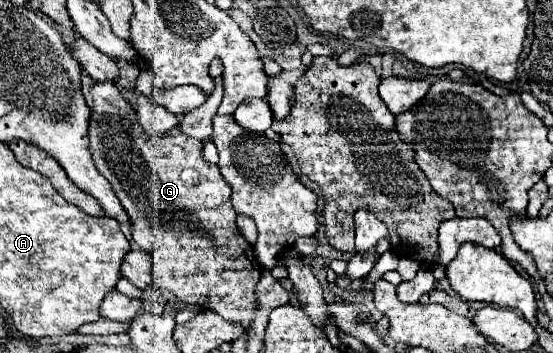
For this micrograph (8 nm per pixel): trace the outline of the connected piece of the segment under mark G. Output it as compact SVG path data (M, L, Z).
M97 81L91 85L91 95L93 95L93 111L91 111L91 123L89 123L89 139L91 139L91 149L93 149L93 161L97 165L97 169L101 171L103 177L107 177L121 201L121 205L125 207L125 211L129 213L129 219L131 219L131 229L133 229L133 241L145 249L152 257L152 285L155 288L165 289L169 293L173 293L179 301L183 303L193 303L193 305L201 305L201 307L207 307L207 309L213 309L217 311L223 319L227 321L239 321L243 327L249 327L251 319L253 319L253 309L257 307L257 297L255 297L255 285L261 277L261 265L257 263L257 257L255 257L255 251L253 251L253 245L249 245L245 241L245 237L239 233L239 227L235 223L235 211L231 207L231 187L229 183L225 183L225 179L221 179L219 175L219 167L213 165L213 163L207 163L203 159L203 141L199 139L191 139L189 135L185 135L181 131L179 125L173 127L173 131L169 131L169 135L163 135L161 139L155 139L151 135L145 135L145 131L139 127L135 115L133 115L133 107L123 99L123 95L119 93L119 89L115 87L113 81Z

